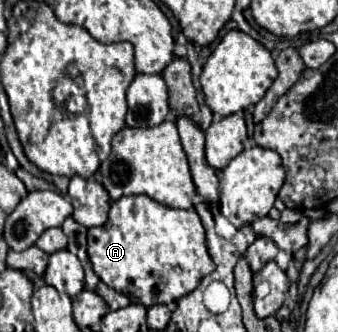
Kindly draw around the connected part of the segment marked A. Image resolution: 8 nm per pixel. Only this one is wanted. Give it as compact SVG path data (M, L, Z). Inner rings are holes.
M127 195L111 203L109 221L103 227L91 227L87 231L87 253L93 265L93 271L99 275L103 283L111 289L125 293L131 301L151 307L155 303L173 303L187 293L191 293L205 275L215 271L215 263L207 251L205 231L197 211L191 209L171 209L167 205L157 203L147 195Z

